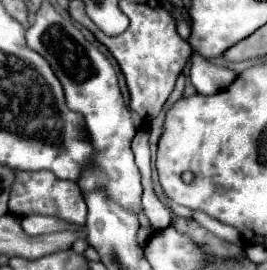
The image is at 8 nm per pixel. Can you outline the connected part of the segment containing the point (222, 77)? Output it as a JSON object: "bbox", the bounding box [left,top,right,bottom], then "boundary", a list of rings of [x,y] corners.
{"bbox":[190,53,236,95],"boundary":[[[192,53],[192,69],[190,69],[190,79],[196,87],[198,93],[202,95],[212,95],[216,91],[226,89],[234,81],[236,73],[226,71],[224,67],[218,67],[204,59],[198,53]]]}

